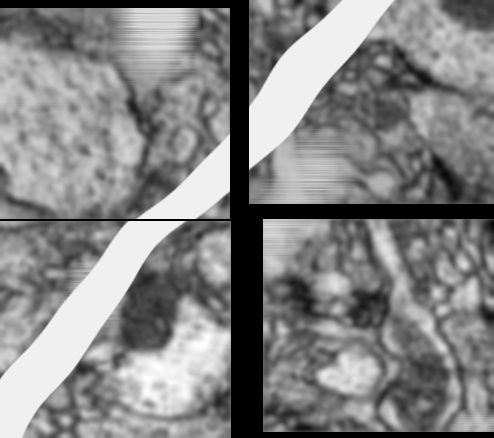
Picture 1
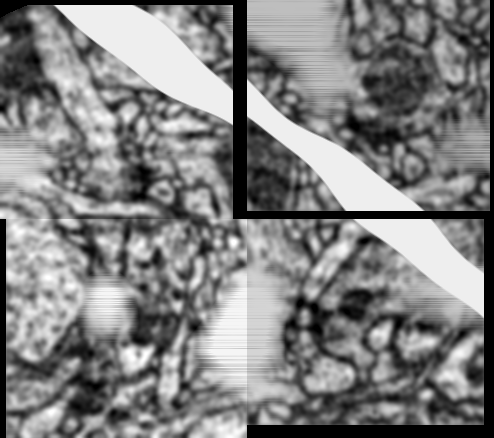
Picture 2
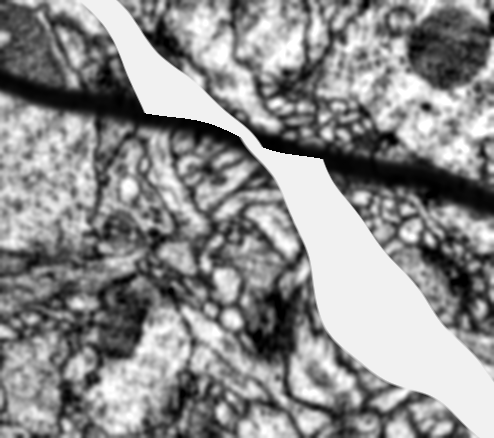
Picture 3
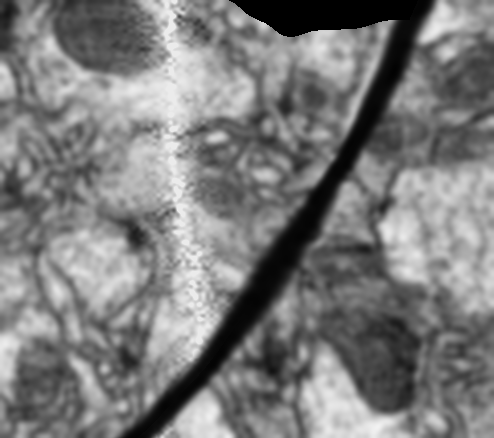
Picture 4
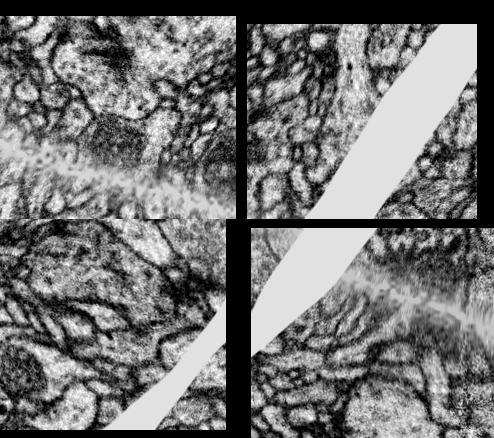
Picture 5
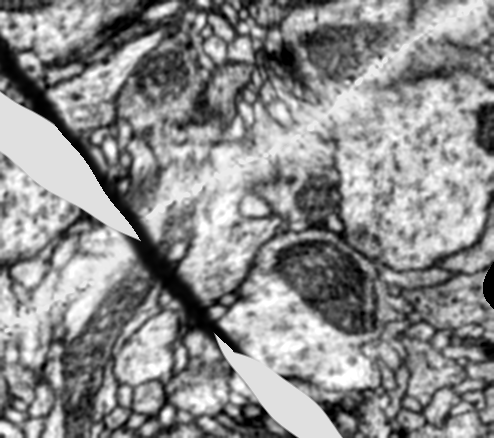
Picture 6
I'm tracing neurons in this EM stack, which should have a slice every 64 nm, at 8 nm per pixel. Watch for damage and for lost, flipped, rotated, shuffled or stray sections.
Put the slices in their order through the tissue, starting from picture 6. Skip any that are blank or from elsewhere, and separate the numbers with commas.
6, 4, 1, 3, 5, 2

